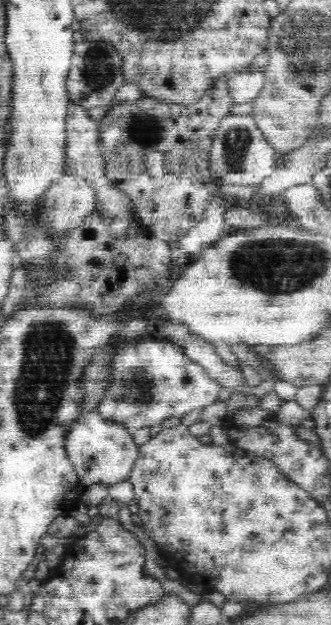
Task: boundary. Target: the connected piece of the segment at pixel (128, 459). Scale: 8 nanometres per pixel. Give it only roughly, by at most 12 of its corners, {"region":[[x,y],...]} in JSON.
{"region":[[83,412],[67,449],[86,487],[127,481],[140,456],[131,427]]}

